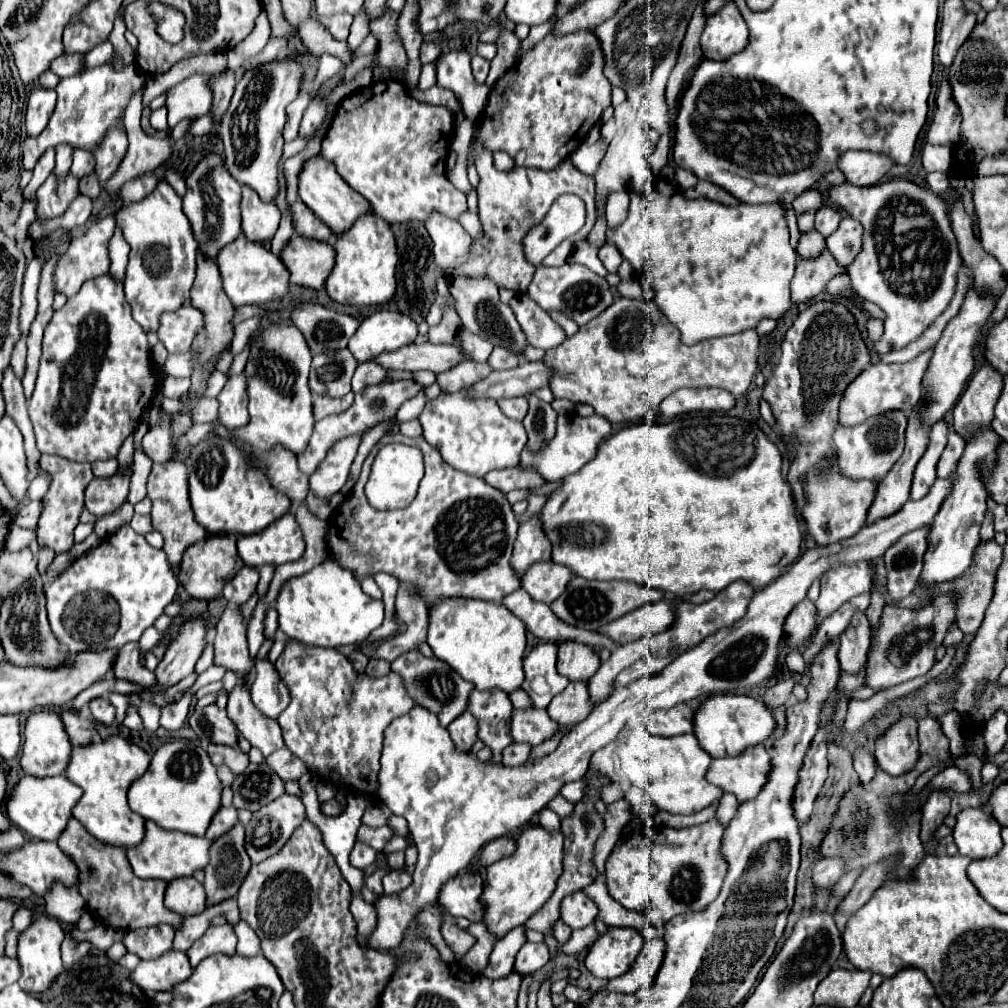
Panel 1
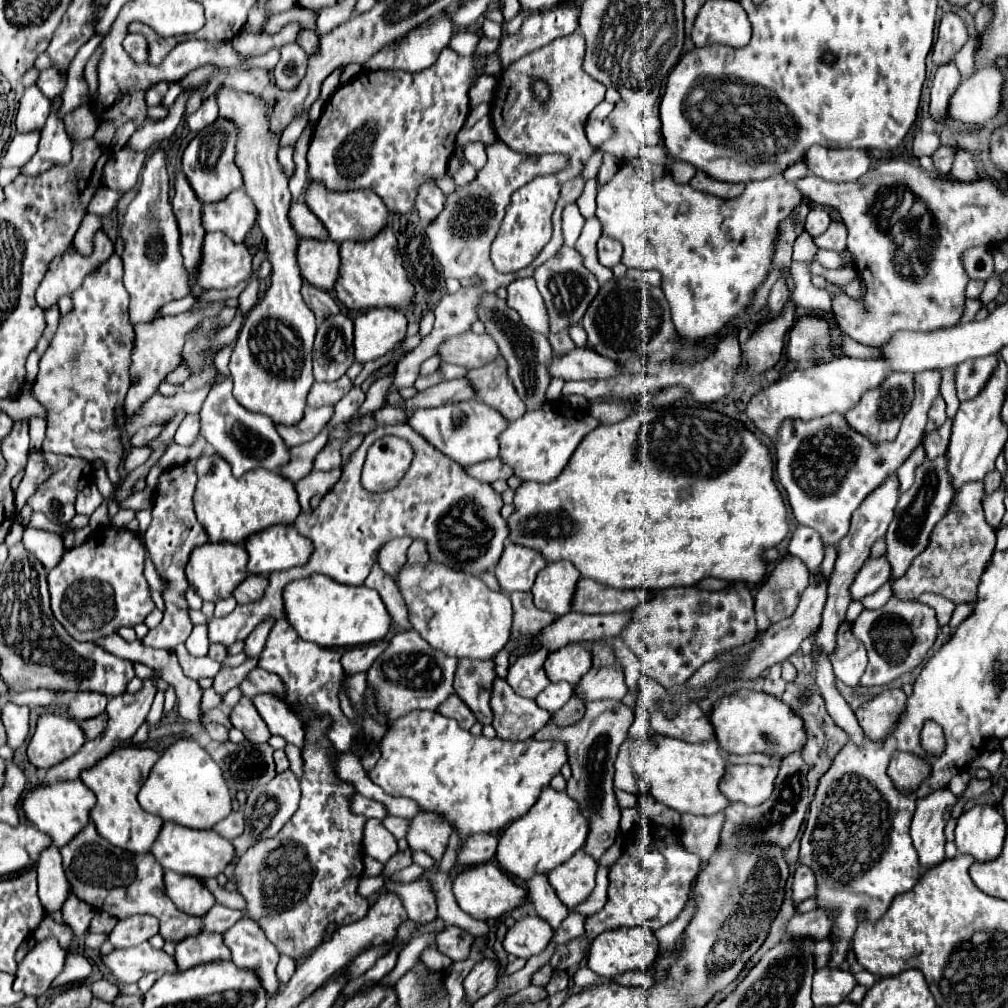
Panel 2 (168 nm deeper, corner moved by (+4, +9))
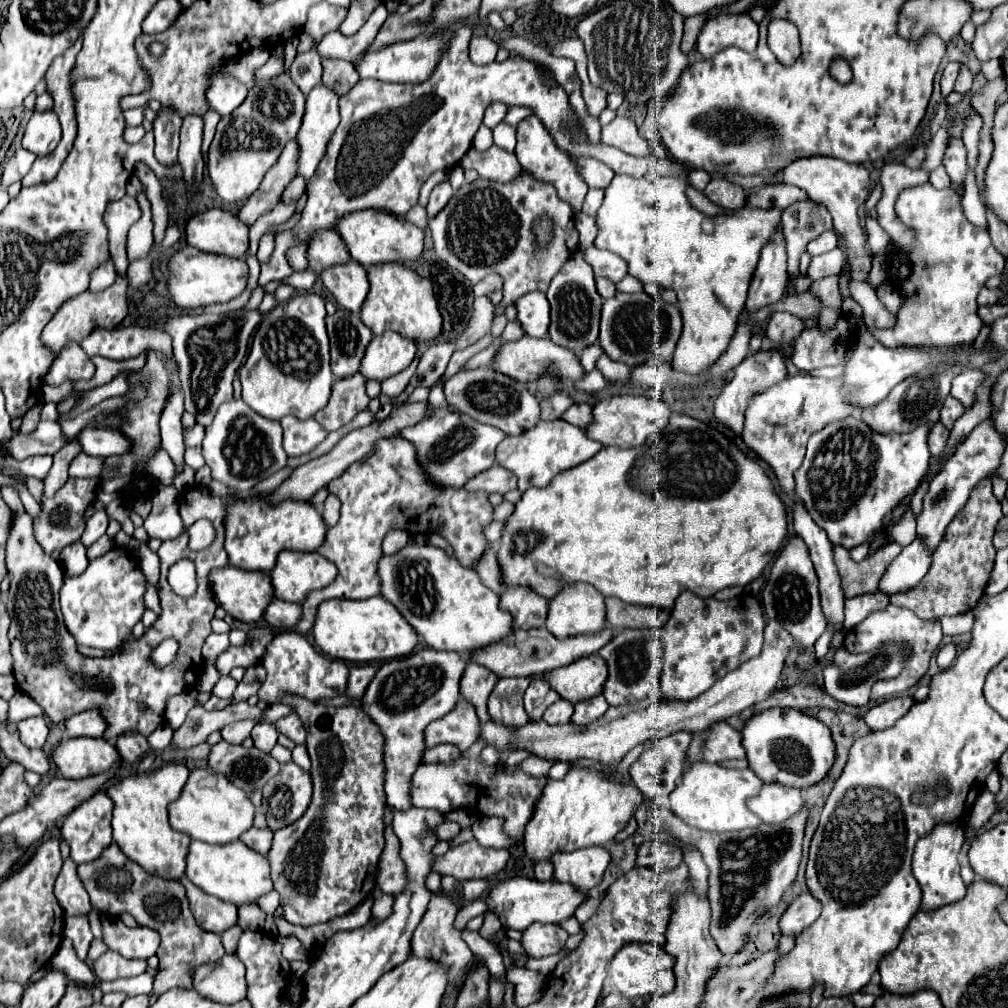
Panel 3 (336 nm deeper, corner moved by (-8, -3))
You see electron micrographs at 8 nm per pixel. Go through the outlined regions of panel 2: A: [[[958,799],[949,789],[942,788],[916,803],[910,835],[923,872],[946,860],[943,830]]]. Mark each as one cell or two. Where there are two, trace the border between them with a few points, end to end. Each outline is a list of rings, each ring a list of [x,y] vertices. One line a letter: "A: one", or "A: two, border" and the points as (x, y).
A: one

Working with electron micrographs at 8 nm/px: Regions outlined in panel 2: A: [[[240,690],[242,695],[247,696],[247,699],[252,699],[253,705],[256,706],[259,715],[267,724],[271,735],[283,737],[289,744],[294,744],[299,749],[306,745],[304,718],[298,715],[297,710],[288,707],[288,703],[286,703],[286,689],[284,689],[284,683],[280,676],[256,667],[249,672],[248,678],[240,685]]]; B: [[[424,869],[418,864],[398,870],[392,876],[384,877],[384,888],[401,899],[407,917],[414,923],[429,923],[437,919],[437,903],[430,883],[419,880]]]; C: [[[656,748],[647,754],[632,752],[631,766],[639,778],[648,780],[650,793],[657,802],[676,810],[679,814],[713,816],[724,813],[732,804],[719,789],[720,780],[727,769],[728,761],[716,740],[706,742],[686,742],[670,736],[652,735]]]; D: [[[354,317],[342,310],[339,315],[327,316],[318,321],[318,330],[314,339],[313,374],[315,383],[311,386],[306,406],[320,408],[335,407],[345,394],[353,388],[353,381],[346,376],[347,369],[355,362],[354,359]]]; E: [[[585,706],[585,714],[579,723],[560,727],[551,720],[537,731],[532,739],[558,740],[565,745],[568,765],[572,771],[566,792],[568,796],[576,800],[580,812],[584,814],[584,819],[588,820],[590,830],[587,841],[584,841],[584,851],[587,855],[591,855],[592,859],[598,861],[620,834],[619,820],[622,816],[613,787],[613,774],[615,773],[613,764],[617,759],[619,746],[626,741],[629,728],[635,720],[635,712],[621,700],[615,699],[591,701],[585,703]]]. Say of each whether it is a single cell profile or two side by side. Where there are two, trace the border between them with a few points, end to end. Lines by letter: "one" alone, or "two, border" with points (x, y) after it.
A: two, border (251, 698), (259, 693), (268, 693), (277, 695), (285, 701)
B: two, border (390, 876), (397, 882), (408, 882), (417, 879)
C: one
D: two, border (345, 375), (343, 374), (332, 381), (316, 381)
E: one

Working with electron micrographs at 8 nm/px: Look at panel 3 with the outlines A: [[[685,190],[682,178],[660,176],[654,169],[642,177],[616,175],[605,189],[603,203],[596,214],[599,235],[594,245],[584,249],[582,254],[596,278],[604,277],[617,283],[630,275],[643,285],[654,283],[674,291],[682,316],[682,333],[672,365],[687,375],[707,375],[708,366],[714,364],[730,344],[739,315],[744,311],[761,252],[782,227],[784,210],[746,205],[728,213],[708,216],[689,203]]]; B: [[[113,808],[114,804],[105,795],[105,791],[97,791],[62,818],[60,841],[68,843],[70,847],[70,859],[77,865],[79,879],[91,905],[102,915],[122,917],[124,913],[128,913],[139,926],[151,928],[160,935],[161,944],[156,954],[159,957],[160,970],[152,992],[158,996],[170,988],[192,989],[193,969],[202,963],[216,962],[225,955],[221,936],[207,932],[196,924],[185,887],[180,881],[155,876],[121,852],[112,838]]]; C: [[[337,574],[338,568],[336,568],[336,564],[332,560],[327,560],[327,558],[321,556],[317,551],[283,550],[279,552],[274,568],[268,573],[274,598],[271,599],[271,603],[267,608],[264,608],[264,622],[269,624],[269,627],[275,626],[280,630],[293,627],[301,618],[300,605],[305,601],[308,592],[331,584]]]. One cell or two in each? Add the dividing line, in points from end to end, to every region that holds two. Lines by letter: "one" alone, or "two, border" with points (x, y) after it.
A: two, border (594, 246), (617, 254), (626, 264), (628, 274)
B: two, border (113, 842), (94, 859), (77, 865)
C: two, border (274, 598), (278, 597), (288, 602), (300, 604)

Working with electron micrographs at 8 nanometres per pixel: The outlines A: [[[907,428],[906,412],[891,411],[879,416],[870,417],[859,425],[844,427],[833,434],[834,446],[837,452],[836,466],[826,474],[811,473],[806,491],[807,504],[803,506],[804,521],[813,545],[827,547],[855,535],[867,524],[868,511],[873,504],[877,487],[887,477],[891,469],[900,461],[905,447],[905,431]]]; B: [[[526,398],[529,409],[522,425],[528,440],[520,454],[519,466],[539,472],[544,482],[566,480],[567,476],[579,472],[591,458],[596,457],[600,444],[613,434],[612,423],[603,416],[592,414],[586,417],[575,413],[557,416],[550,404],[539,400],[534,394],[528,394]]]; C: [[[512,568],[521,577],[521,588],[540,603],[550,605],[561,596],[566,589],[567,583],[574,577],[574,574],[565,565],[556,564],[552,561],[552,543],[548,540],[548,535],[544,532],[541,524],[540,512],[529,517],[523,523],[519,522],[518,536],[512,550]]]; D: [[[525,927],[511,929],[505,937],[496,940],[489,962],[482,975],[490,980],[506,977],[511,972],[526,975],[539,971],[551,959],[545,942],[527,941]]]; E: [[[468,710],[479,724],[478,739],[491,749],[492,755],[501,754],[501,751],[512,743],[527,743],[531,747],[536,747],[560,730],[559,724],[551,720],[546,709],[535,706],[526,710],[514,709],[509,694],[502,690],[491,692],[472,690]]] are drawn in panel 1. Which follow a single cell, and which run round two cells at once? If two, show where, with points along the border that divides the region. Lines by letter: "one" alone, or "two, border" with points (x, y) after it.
A: two, border (837, 467), (845, 477), (851, 480), (871, 480), (877, 486)
B: two, border (557, 416), (555, 419), (555, 432), (549, 440), (537, 450), (525, 448)
C: two, border (551, 560), (538, 560), (520, 576)
D: two, border (527, 941), (516, 953), (512, 966), (513, 971)
E: two, border (514, 709), (510, 719), (510, 734), (514, 742)

